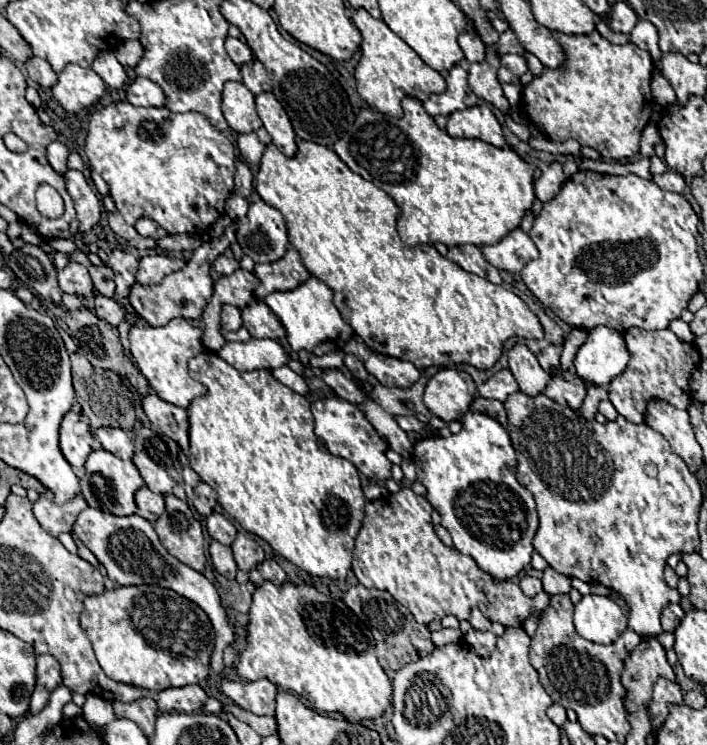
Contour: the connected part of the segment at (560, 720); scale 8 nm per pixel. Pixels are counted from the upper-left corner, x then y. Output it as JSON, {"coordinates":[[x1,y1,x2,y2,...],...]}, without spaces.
{"coordinates":[[553,703,549,709,547,709,547,715,549,715,549,719,555,723,555,725,563,725,565,723,565,719,567,719,567,715,565,715,565,709,561,707,561,705,557,705,557,703]]}

